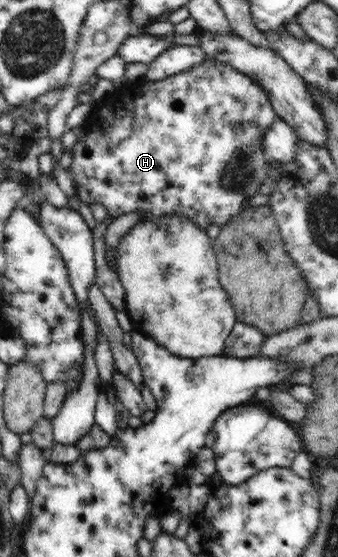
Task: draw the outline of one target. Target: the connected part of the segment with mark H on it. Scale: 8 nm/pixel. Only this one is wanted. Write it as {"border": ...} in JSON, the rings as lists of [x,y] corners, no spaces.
{"border":[[[206,56],[199,65],[191,67],[189,71],[181,71],[181,73],[159,81],[142,79],[139,84],[141,84],[140,88],[127,87],[116,93],[109,92],[91,108],[89,115],[87,115],[85,124],[83,124],[85,131],[74,147],[71,148],[72,164],[69,167],[73,173],[73,176],[70,177],[73,177],[72,181],[76,183],[75,189],[79,201],[90,207],[91,203],[101,203],[113,219],[127,212],[141,212],[140,221],[152,220],[157,216],[181,214],[187,216],[191,222],[204,230],[212,223],[223,227],[233,216],[247,208],[243,207],[243,201],[259,194],[259,188],[269,178],[270,164],[269,161],[265,161],[261,139],[263,139],[262,135],[271,127],[271,124],[279,120],[280,117],[267,99],[267,94],[257,84],[255,78],[251,78],[210,56]]]}

